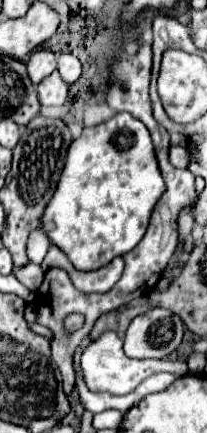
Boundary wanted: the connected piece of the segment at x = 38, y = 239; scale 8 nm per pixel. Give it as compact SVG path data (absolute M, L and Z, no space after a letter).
M32 231L30 237L28 237L28 247L26 247L26 253L28 253L30 263L40 265L42 259L44 259L44 255L46 255L46 251L48 251L48 247L50 247L48 237L42 235L40 231Z

